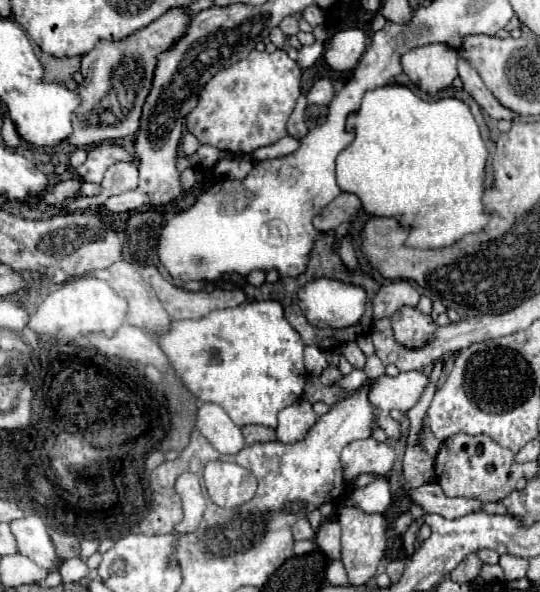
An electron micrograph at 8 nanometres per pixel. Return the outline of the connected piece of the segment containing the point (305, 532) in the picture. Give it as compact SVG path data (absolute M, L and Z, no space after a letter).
M305 518L295 522L295 526L293 526L293 538L295 540L313 540L313 536L315 536L315 532Z

